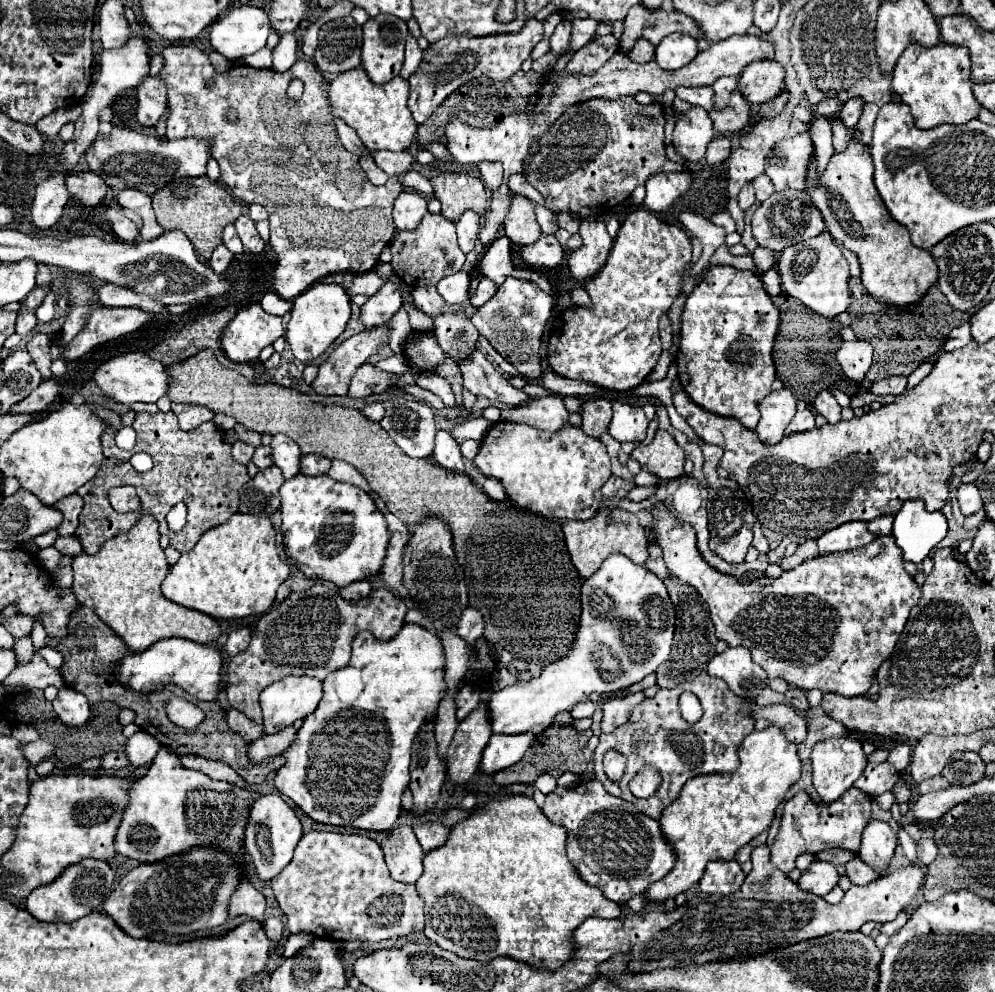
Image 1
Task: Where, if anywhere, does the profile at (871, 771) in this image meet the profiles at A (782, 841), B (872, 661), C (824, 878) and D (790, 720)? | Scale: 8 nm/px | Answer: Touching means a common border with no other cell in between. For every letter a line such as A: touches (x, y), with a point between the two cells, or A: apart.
A: touches (862, 791)
B: apart
C: apart
D: apart

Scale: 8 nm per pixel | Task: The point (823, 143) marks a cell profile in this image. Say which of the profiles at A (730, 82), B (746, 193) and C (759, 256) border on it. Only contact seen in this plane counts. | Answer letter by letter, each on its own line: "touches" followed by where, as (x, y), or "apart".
A: apart
B: apart
C: apart

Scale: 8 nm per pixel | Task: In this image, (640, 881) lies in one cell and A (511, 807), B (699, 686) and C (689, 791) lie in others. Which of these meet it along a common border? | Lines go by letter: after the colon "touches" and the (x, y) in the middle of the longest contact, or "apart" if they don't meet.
A: touches (573, 865)
B: touches (624, 799)
C: touches (671, 851)

